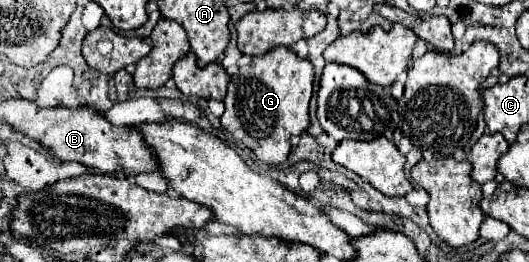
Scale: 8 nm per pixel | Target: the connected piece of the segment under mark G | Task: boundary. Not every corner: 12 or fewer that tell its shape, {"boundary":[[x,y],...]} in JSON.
{"boundary":[[289,47],[231,77],[221,127],[285,163],[309,127],[313,65]]}

